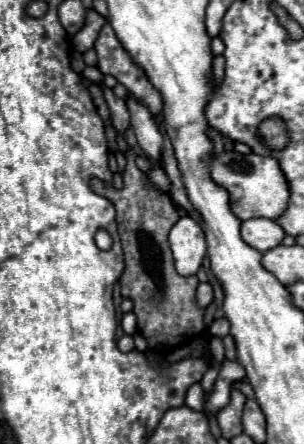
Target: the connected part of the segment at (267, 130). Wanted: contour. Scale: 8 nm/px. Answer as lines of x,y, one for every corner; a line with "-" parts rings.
268,118
258,126
258,136
270,150
282,150
288,146
288,130
284,120
280,118

